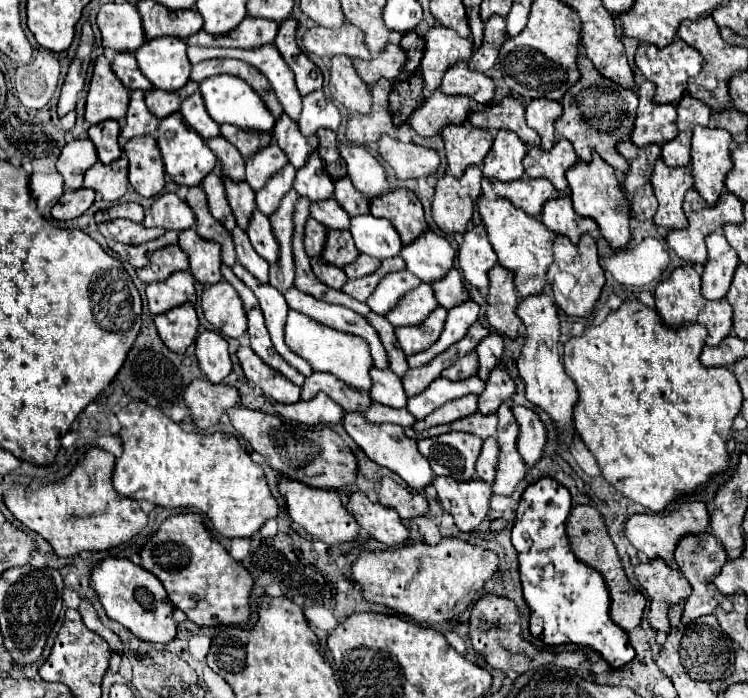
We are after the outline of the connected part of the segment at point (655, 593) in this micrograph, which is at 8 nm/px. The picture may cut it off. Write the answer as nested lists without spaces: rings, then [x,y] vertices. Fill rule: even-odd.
[[[661,558],[641,562],[635,568],[635,578],[651,600],[651,608],[647,616],[649,626],[653,630],[669,632],[667,610],[671,604],[683,602],[691,594],[691,586],[687,578],[677,568],[667,566],[667,562]]]

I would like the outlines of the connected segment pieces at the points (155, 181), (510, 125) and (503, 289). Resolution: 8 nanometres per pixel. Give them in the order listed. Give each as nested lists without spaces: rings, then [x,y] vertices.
[[[153,136],[133,138],[123,148],[129,158],[129,182],[143,198],[155,198],[165,186],[165,170]]]
[[[507,96],[501,102],[485,106],[485,110],[471,112],[467,122],[475,128],[485,128],[485,130],[507,128],[513,130],[525,144],[539,144],[539,136],[537,132],[533,132],[533,128],[525,124],[523,112],[525,112],[523,104],[517,98]]]
[[[495,264],[489,270],[489,296],[487,296],[487,322],[495,332],[507,334],[509,338],[517,338],[521,326],[521,318],[515,314],[517,304],[519,304],[519,296],[517,290],[513,288],[513,272],[509,272],[501,264]]]

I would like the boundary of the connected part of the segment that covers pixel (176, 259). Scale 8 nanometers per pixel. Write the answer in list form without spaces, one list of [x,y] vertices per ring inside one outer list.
[[[175,244],[175,246],[167,246],[153,252],[149,258],[149,264],[137,270],[137,276],[145,284],[165,282],[167,276],[171,276],[177,270],[189,270],[189,262],[185,252]]]

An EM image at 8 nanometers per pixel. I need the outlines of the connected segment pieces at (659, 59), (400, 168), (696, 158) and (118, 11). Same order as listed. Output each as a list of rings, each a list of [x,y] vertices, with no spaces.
[[[673,40],[673,44],[665,46],[665,48],[657,48],[653,44],[645,44],[641,42],[637,52],[635,52],[635,64],[641,70],[641,74],[653,82],[657,86],[655,90],[655,100],[657,104],[677,104],[687,90],[687,80],[691,76],[697,76],[701,72],[703,66],[703,56],[691,48],[689,44],[685,44],[683,40]]]
[[[381,136],[377,146],[383,160],[391,164],[397,178],[401,180],[429,176],[439,168],[439,154],[431,148],[417,146],[413,142],[405,144],[391,136]]]
[[[697,126],[691,144],[691,168],[695,190],[713,206],[723,192],[725,176],[731,170],[731,134],[719,128]]]
[[[129,2],[101,6],[97,26],[101,30],[101,46],[113,52],[135,52],[145,42],[141,16]]]

